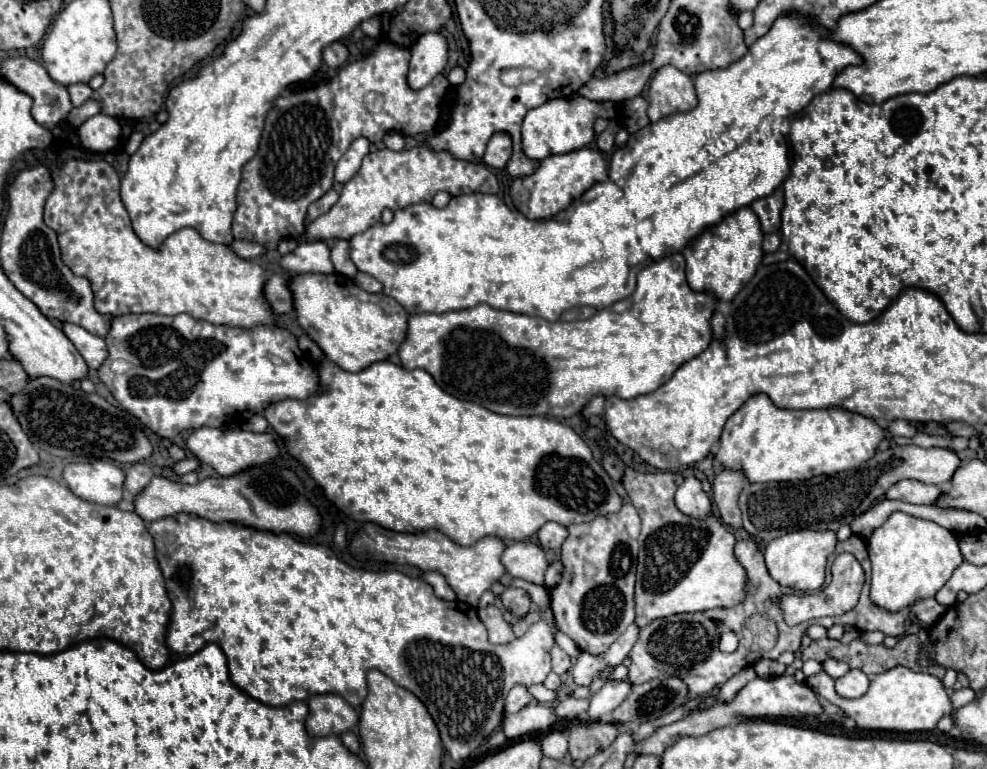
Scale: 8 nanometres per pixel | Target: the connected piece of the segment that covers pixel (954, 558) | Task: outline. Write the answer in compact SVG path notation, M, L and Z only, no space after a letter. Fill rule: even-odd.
M901 511L891 513L891 517L873 531L867 545L873 567L869 597L877 607L891 613L903 611L919 599L935 597L935 593L949 581L951 573L963 563L963 555L951 531Z

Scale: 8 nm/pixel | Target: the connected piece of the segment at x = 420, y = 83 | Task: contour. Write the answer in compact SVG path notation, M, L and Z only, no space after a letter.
M423 33L411 49L409 85L413 89L425 87L447 65L449 45L441 33Z

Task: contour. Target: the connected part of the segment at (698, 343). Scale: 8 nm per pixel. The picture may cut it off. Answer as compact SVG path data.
M681 253L663 257L659 261L653 261L651 265L647 265L639 279L637 279L637 289L631 297L613 303L607 309L597 311L591 319L585 321L545 321L541 317L529 317L529 315L519 315L519 313L509 313L509 311L499 311L493 309L489 305L477 305L473 309L465 309L465 311L447 311L447 313L419 313L419 315L409 315L409 327L407 327L407 337L399 347L399 359L401 365L405 369L423 369L427 371L435 383L449 395L463 399L463 401L473 401L477 405L483 405L485 409L493 411L493 413L503 413L503 415L545 415L545 417L557 417L557 419L567 419L573 417L575 413L579 413L587 401L593 395L603 395L603 397L621 397L621 399L633 399L645 393L655 391L659 385L663 385L685 361L697 357L703 349L707 349L707 345L711 343L711 325L709 319L717 307L717 299L709 293L695 293L693 289L689 289L687 281L685 281L685 259Z

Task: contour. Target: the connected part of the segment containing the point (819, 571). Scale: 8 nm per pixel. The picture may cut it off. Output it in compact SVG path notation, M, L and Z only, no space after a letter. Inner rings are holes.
M801 529L795 533L787 533L775 541L769 541L765 549L765 565L769 569L769 575L779 585L797 591L815 591L825 581L827 557L835 551L835 545L837 545L837 537L833 531L811 533L809 529Z

